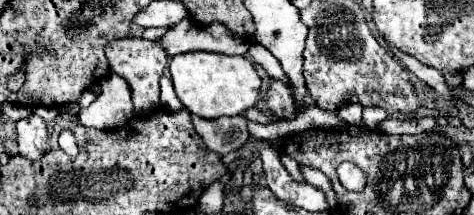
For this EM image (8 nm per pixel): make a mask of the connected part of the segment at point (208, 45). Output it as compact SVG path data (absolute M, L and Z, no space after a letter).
M184 19L168 29L162 37L162 45L170 57L184 51L214 51L224 55L244 55L250 43L230 37L230 31L224 25L210 23L206 27L198 25L192 19Z

